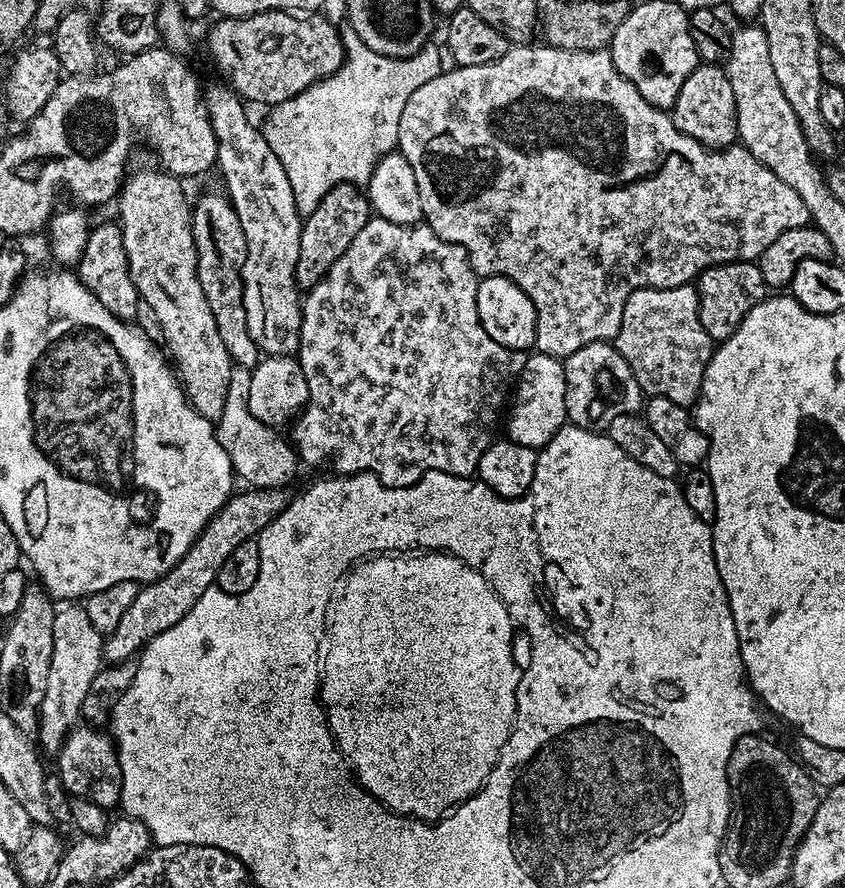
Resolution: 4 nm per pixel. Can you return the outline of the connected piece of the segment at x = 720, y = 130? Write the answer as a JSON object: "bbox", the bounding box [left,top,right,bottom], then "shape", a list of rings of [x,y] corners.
{"bbox":[670,64,738,150],"shape":[[[697,64],[695,70],[682,82],[682,90],[678,90],[678,98],[672,103],[670,115],[674,126],[682,130],[690,138],[694,138],[698,143],[704,145],[709,150],[719,150],[721,148],[731,148],[738,140],[738,110],[734,102],[734,86],[730,86],[730,78],[727,71],[718,64]]]}

